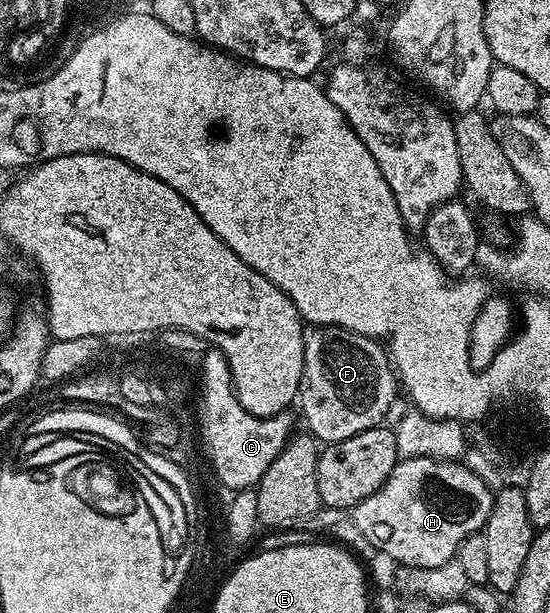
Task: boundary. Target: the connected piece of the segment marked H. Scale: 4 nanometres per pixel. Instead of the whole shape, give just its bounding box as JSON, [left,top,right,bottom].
[351,458,494,568]

